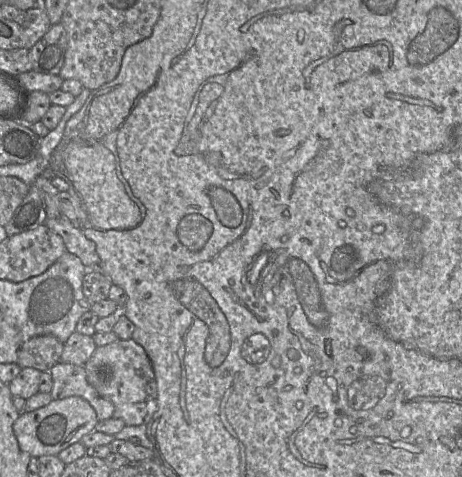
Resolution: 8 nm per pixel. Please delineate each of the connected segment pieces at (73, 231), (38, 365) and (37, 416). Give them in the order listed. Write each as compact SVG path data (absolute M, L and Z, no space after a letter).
M60 217L49 218L45 224L62 237L67 251L78 256L83 265L100 265L96 244L84 235L76 223Z
M53 335L35 336L24 342L17 352L17 364L23 368L35 368L41 372L60 362L64 344Z
M71 396L52 400L48 405L32 412L20 412L14 422L13 432L20 449L31 457L57 456L68 446L79 442L83 436L95 431L99 420L93 407L82 397Z

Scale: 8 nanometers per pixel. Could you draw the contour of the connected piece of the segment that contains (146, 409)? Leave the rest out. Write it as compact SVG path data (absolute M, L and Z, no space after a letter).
M131 338L97 346L84 368L88 383L102 398L114 405L114 418L123 420L126 426L147 425L157 410L157 381L151 360L140 344Z

